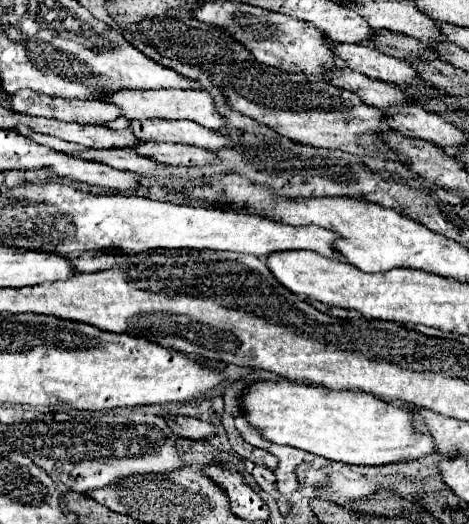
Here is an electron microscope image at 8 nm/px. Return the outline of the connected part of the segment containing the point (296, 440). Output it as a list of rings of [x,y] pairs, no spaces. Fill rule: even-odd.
[[[259,382],[253,384],[243,394],[243,410],[253,428],[259,428],[263,438],[275,444],[287,444],[293,448],[301,448],[313,452],[317,456],[339,460],[347,464],[363,464],[363,466],[387,466],[399,462],[411,462],[425,458],[429,454],[437,454],[435,440],[425,426],[415,426],[415,412],[409,408],[395,406],[385,402],[373,394],[353,392],[353,390],[329,390],[323,386],[309,386],[297,382]]]

